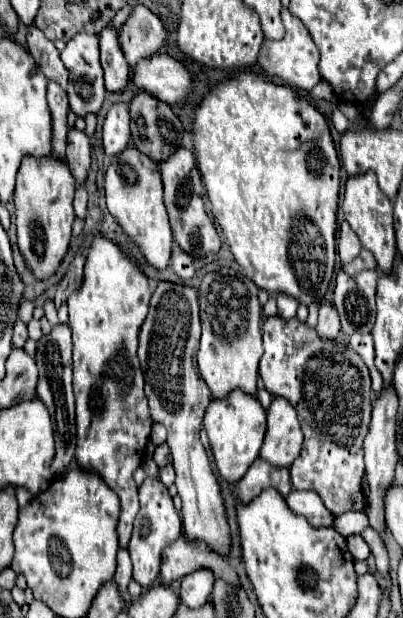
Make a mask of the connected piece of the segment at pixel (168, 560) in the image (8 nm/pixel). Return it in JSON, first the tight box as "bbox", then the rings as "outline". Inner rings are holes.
{"bbox":[160,538,238,584],"outline":[[[178,538],[166,552],[162,552],[162,568],[160,568],[160,582],[172,584],[178,578],[184,578],[186,574],[208,568],[214,572],[216,578],[226,578],[230,584],[238,582],[236,572],[230,568],[230,564],[218,554],[210,554],[210,548],[204,544],[186,544],[186,540]]]}

